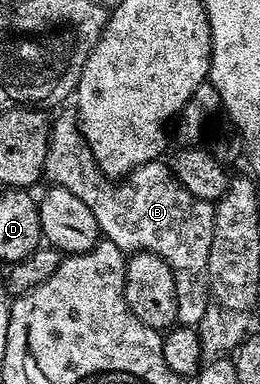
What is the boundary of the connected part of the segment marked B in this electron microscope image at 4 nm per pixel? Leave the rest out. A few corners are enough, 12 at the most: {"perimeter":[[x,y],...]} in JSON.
{"perimeter":[[62,107],[45,180],[88,206],[105,240],[155,253],[178,325],[208,308],[215,202],[162,159],[115,183]]}

